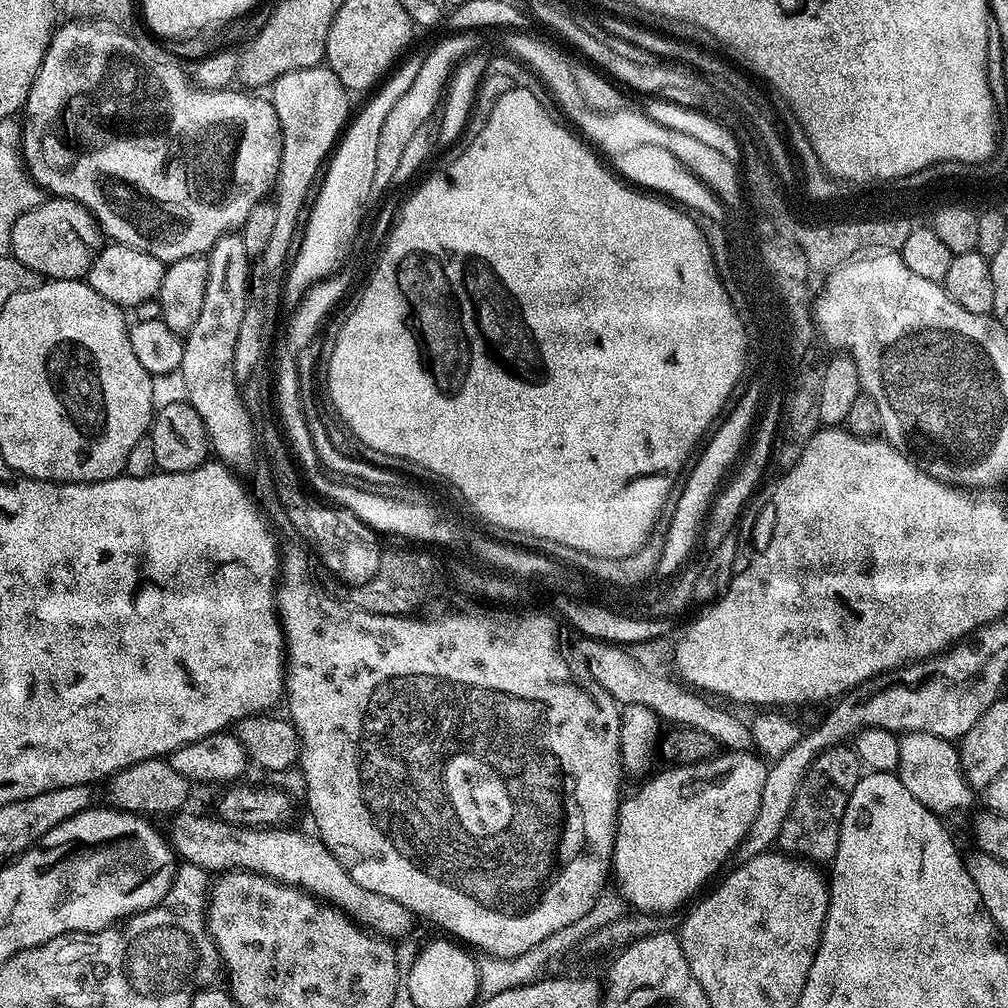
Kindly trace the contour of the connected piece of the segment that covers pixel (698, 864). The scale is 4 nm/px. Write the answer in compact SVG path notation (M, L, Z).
M724 750L713 760L672 766L664 771L668 772L653 775L640 792L629 800L627 797L616 817L616 848L612 851L614 880L620 883L618 888L625 901L631 907L633 904L640 914L670 912L682 905L690 896L697 895L695 892L719 870L720 864L733 857L758 814L768 764L752 750Z

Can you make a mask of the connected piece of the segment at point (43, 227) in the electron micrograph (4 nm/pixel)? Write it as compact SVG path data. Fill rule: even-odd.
M48 198L12 223L11 255L48 280L84 280L106 237L91 210L76 200Z

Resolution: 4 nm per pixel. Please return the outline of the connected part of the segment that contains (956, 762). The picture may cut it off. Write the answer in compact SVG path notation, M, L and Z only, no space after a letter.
M925 732L905 733L900 739L897 776L910 794L936 815L971 804L974 790L965 782L960 770L959 749L949 740Z

